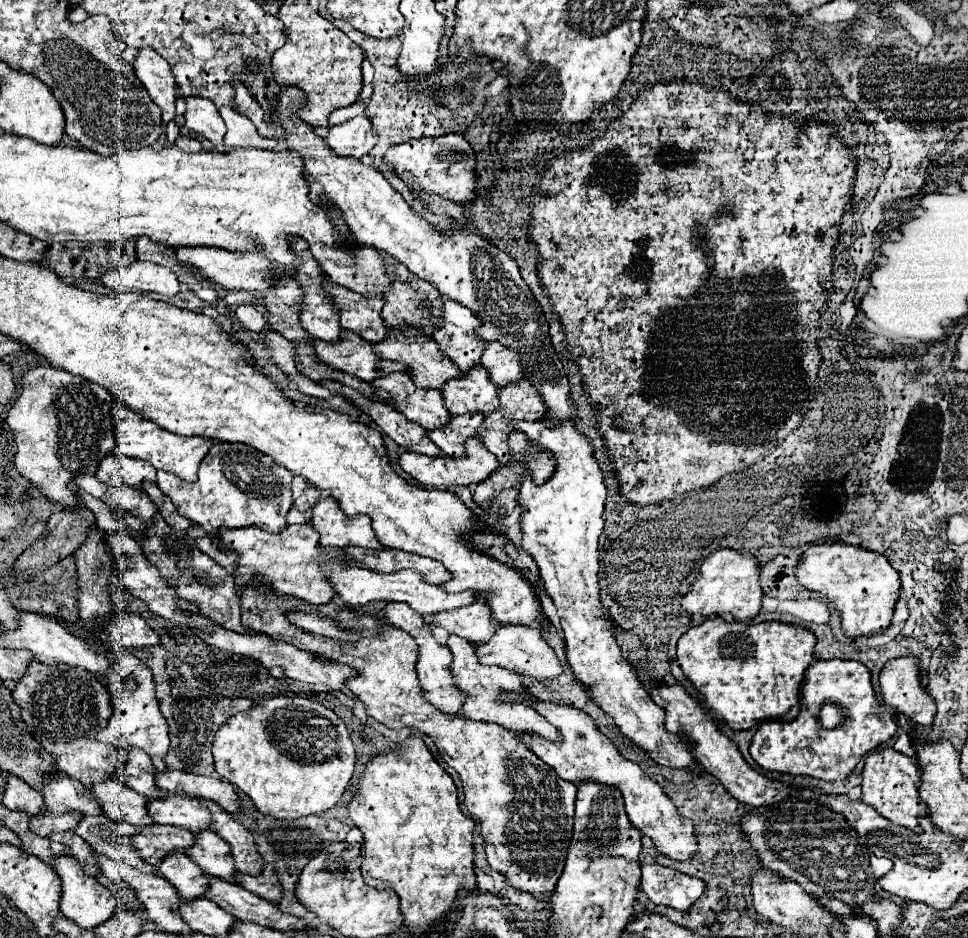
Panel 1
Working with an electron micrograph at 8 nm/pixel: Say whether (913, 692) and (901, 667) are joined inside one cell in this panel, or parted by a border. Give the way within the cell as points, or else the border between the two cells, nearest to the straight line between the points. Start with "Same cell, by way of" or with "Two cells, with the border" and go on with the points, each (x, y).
Same cell, by way of (908, 680)

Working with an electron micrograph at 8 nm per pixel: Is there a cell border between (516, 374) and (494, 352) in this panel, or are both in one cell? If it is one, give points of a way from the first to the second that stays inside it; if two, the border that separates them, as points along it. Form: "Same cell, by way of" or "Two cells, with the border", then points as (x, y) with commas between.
Same cell, by way of (500, 367)

